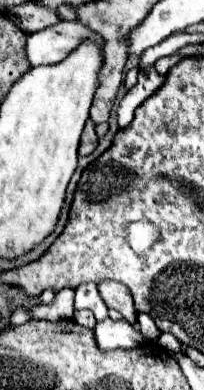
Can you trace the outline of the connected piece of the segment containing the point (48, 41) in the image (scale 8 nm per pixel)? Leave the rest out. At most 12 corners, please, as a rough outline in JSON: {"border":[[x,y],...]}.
{"border":[[62,21],[28,35],[32,67],[60,63],[100,33],[78,21]]}

